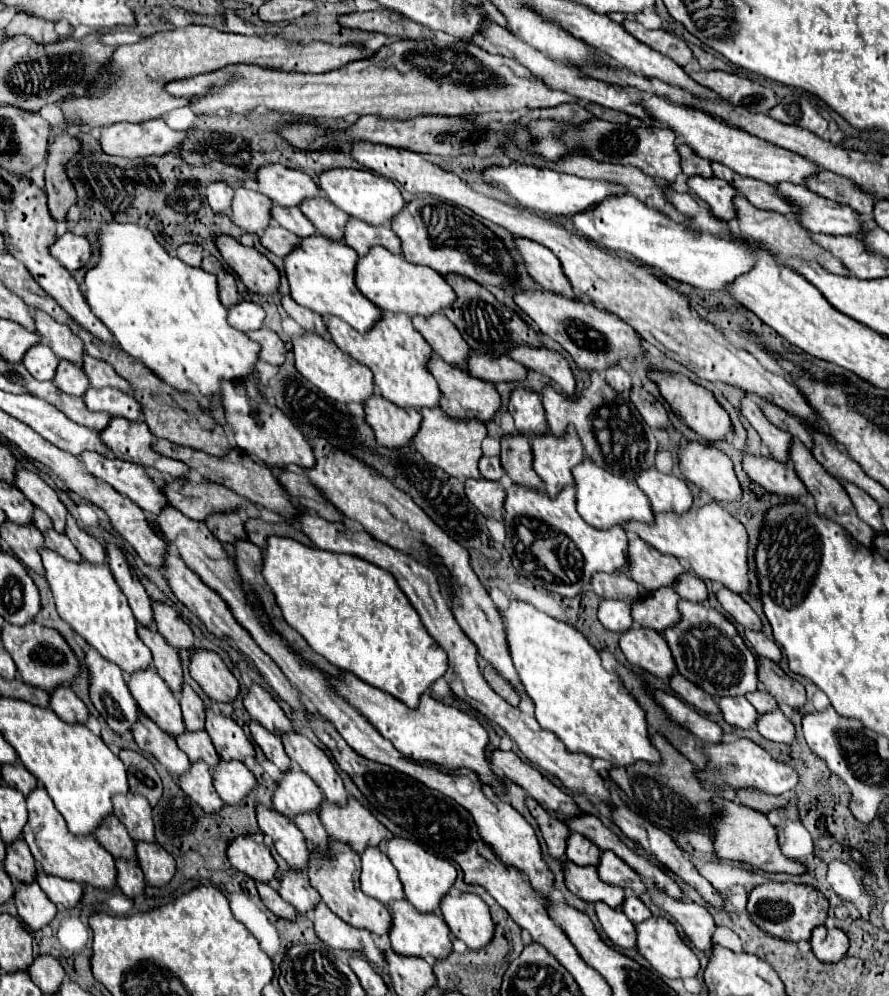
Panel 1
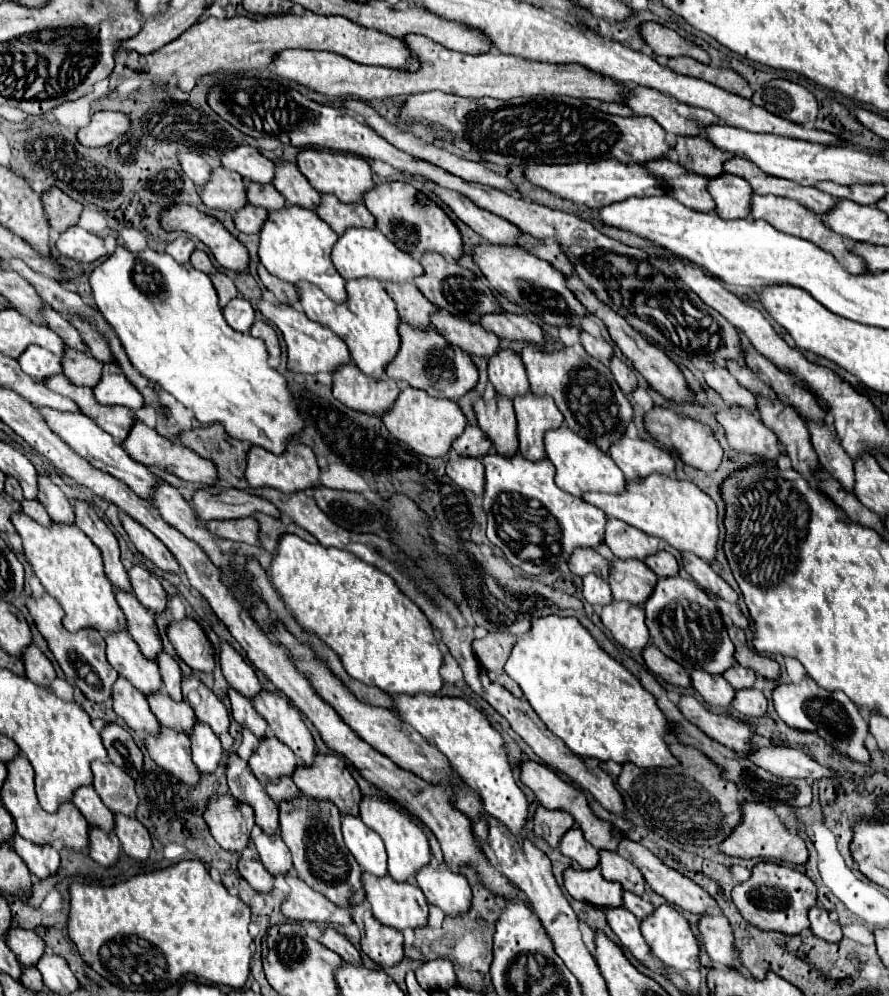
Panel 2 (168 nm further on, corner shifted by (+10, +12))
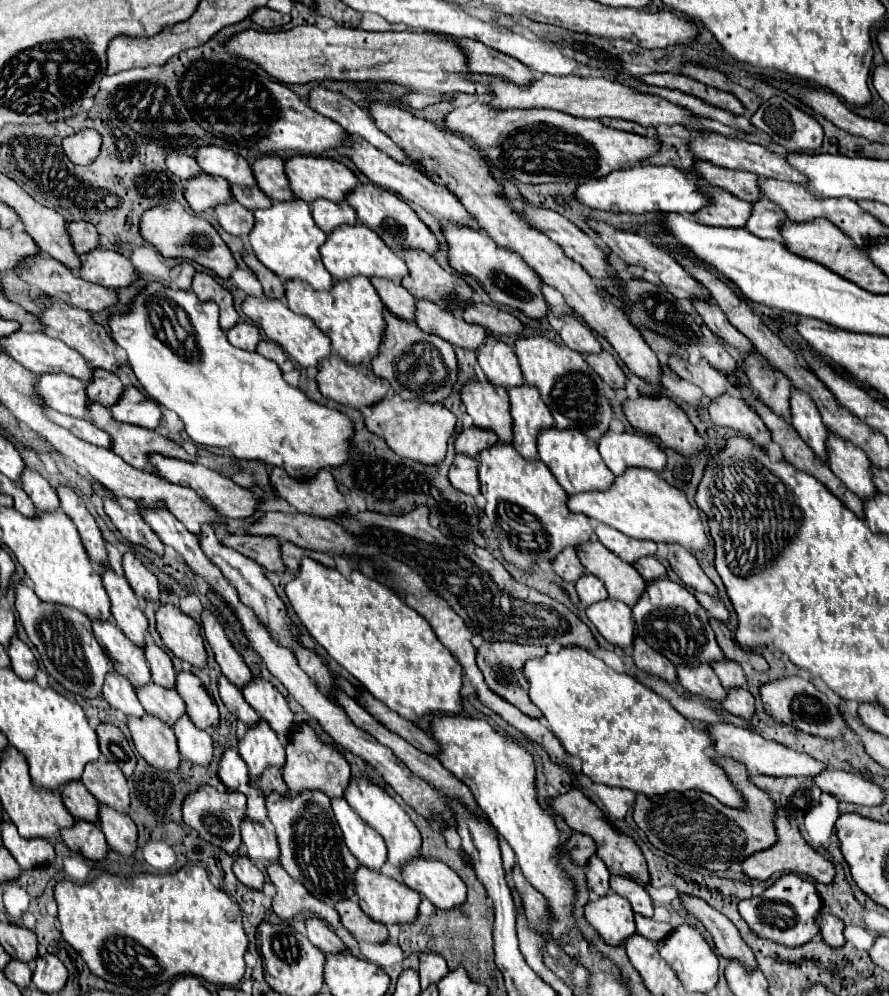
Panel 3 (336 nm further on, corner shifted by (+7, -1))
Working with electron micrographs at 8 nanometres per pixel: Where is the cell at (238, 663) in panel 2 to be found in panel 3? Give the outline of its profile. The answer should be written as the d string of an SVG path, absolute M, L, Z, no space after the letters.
M206 608L202 610L202 628L204 628L206 640L216 656L216 662L220 664L222 674L238 688L242 688L242 684L248 684L252 680L250 668L246 666L242 654L228 640L220 620Z

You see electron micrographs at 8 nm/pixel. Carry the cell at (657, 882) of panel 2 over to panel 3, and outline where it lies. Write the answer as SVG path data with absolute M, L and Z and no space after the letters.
M682 894L684 906L690 914L694 914L704 926L706 930L712 934L714 944L718 946L718 952L728 958L728 960L738 960L742 962L742 966L748 968L748 972L758 970L758 962L752 954L752 950L748 948L748 944L742 940L738 928L720 912L716 912L714 908L710 908L704 900L694 898L694 896L686 896Z

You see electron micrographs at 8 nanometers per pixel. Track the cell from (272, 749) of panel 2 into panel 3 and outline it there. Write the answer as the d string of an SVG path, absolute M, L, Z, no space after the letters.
M262 718L256 726L246 728L246 734L238 738L238 752L248 764L252 778L262 774L262 770L266 770L268 766L282 768L286 764L284 744Z

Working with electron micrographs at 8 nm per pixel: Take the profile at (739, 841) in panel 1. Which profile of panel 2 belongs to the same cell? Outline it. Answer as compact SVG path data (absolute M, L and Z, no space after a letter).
M741 801L741 811L743 811L743 819L739 821L739 827L735 827L735 831L731 831L731 835L719 845L721 853L731 857L743 857L743 859L761 857L761 859L791 863L791 865L799 865L807 861L805 841L799 835L789 833L771 807L755 801Z

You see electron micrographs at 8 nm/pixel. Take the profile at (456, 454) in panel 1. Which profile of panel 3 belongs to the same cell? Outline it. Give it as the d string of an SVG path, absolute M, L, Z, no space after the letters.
M388 394L380 402L370 406L370 416L364 424L376 436L382 436L398 456L406 456L420 464L438 464L446 456L446 442L454 434L456 416L438 404L426 404L422 400L404 400L398 394Z

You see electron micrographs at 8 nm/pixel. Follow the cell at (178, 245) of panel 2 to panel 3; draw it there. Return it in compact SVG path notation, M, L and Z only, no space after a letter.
M188 260L180 262L178 266L174 266L174 268L170 270L170 280L172 280L172 284L176 284L180 290L190 290L190 286L192 286L192 276L194 276L194 268L192 268L192 264L190 264Z

